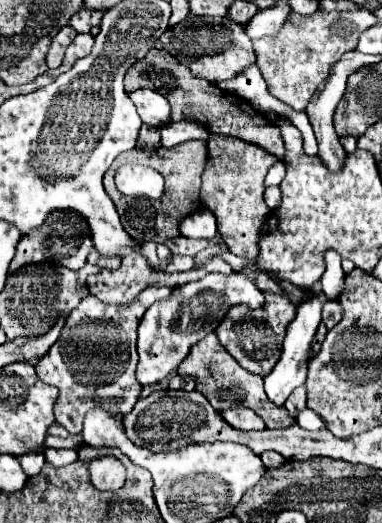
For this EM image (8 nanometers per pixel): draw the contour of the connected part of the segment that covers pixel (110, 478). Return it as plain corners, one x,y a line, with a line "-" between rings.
99,457
87,465
89,477
93,477
93,485
99,491
117,491
125,485
125,467
115,457

